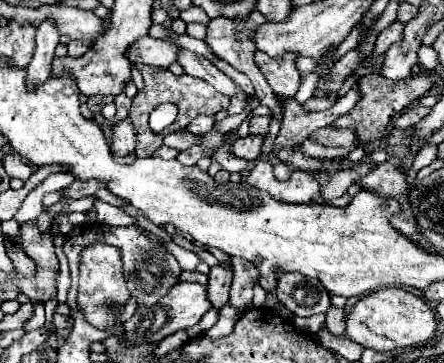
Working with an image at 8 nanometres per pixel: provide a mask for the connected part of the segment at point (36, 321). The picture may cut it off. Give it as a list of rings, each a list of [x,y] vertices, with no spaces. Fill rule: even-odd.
[[[37,302],[35,310],[33,310],[33,316],[25,322],[23,330],[35,330],[35,328],[41,328],[41,326],[45,326],[45,312],[43,312],[43,304]]]

